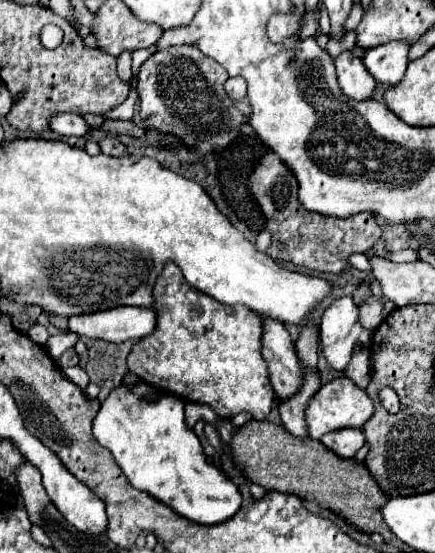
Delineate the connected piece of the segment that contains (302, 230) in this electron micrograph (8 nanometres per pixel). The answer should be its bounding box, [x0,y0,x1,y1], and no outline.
[250,154,382,272]

